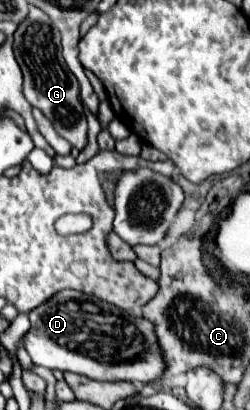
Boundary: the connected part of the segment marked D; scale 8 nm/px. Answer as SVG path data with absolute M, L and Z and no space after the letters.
M62 290L42 306L30 312L32 328L26 334L26 350L36 366L44 366L48 370L74 372L92 380L104 382L134 382L134 384L154 384L166 370L158 338L154 334L154 324L144 318L130 316L128 312L102 302L94 296L74 290Z

